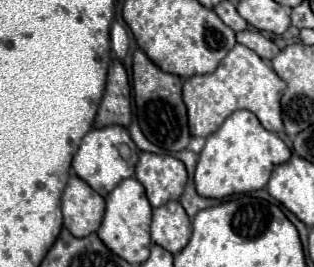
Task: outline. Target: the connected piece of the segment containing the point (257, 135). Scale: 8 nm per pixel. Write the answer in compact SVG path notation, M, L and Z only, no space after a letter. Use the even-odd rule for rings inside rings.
M237 110L221 124L217 132L207 138L195 170L195 190L199 196L217 200L261 190L267 186L269 174L277 166L289 162L289 158L291 150L277 134L265 130L253 112Z

